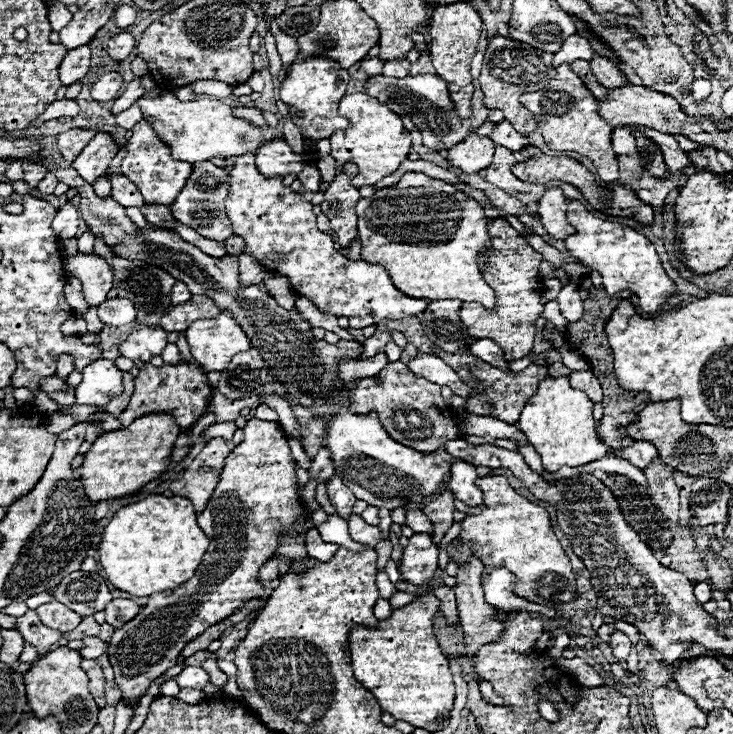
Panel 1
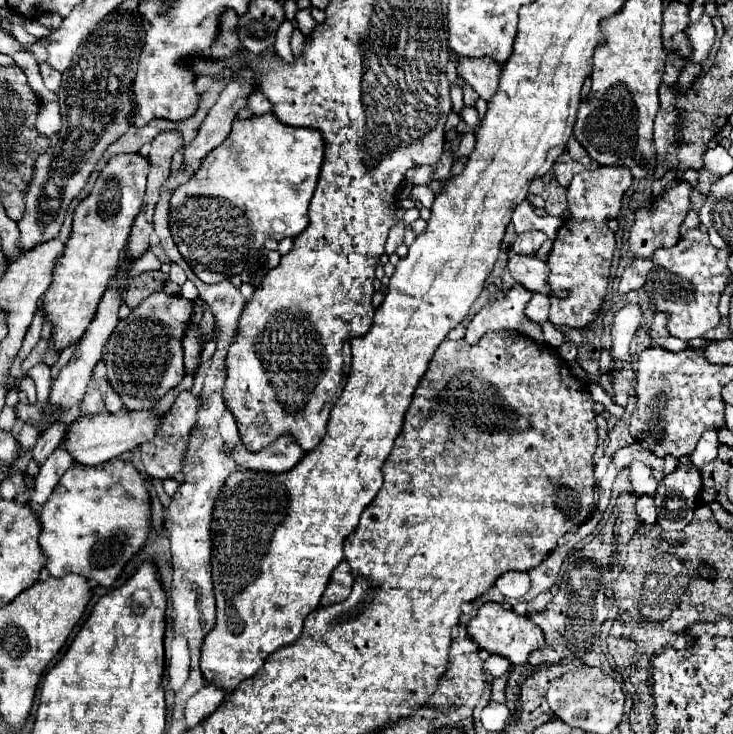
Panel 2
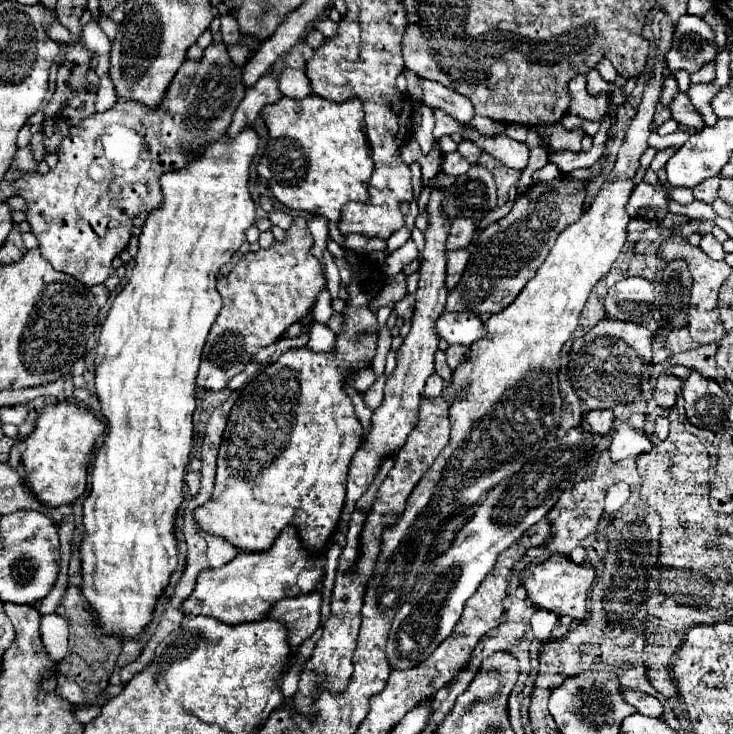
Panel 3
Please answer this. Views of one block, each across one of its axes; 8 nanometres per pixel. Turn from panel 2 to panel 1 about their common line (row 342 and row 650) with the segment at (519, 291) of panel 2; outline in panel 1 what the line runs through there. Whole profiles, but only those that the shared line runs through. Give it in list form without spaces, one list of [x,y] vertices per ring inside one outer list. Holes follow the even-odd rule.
[[[470,558],[456,574],[456,604],[460,612],[460,624],[466,634],[466,648],[472,656],[484,642],[494,642],[502,634],[502,622],[492,620],[494,608],[484,602],[484,590],[480,584],[484,564],[478,558]]]

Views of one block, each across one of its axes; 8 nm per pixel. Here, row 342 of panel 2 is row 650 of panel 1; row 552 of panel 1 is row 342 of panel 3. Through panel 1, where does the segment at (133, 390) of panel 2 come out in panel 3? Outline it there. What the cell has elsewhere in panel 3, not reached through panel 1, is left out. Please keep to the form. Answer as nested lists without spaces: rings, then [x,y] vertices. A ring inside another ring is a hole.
[[[298,216],[286,230],[286,242],[274,242],[268,250],[248,252],[228,276],[216,280],[222,296],[222,310],[208,334],[202,350],[196,384],[204,390],[222,390],[232,376],[242,372],[262,346],[274,344],[282,332],[298,322],[314,306],[318,292],[326,286],[318,258],[310,252],[314,246],[306,218]]]

